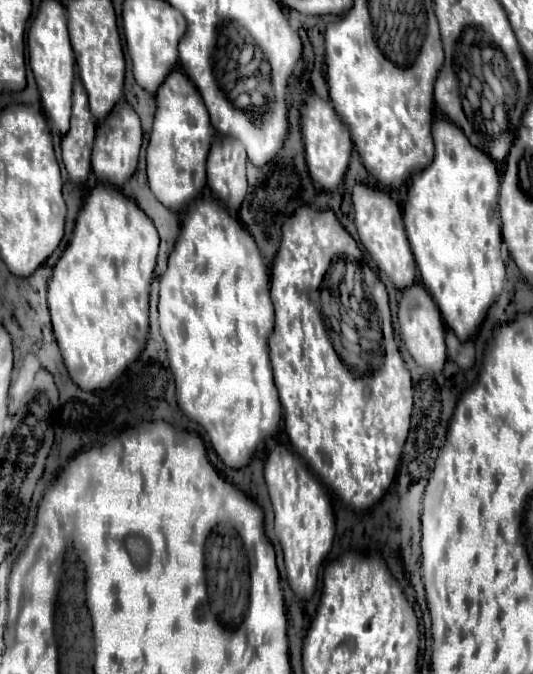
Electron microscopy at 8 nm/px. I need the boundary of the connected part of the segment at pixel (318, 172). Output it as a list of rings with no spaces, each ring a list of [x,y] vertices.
[[[309,93],[301,113],[301,133],[305,143],[305,161],[311,179],[323,191],[335,191],[345,177],[349,157],[353,151],[353,143],[349,141],[349,129],[345,129],[345,125],[341,125],[341,121],[333,117],[333,105],[329,105],[329,101],[321,101],[315,93]]]

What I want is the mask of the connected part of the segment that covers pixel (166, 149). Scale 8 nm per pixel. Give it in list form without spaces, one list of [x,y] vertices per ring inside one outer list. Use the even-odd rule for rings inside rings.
[[[171,71],[157,91],[157,111],[147,147],[149,187],[167,209],[187,207],[199,191],[205,189],[205,161],[213,137],[215,133],[209,125],[209,113],[201,101],[201,95],[193,89],[193,83],[183,71]]]

